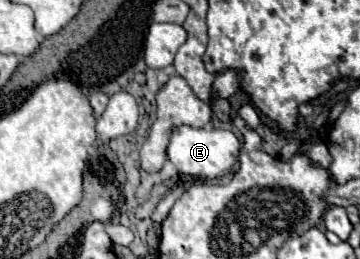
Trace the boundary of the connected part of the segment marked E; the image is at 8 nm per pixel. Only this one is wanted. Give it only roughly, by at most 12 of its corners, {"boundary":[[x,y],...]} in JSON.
{"boundary":[[176,127],[168,161],[178,173],[212,179],[236,165],[228,129]]}

